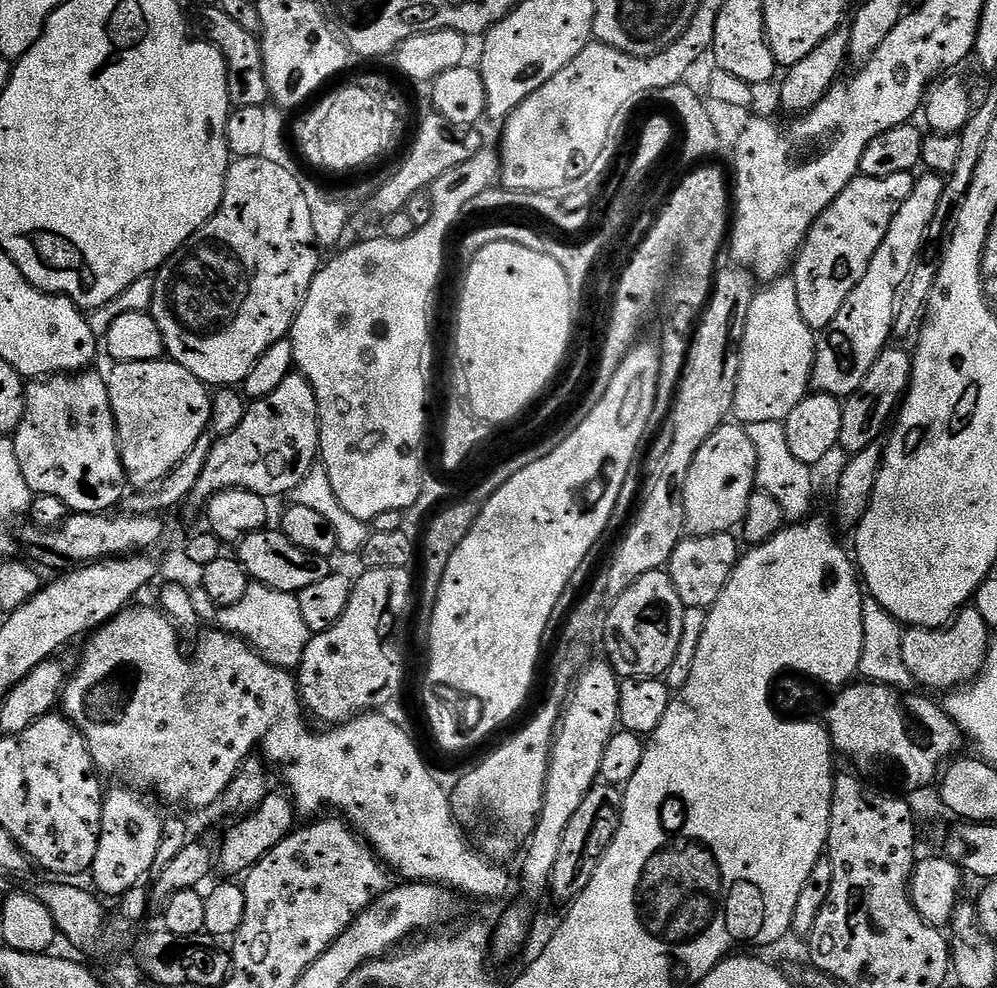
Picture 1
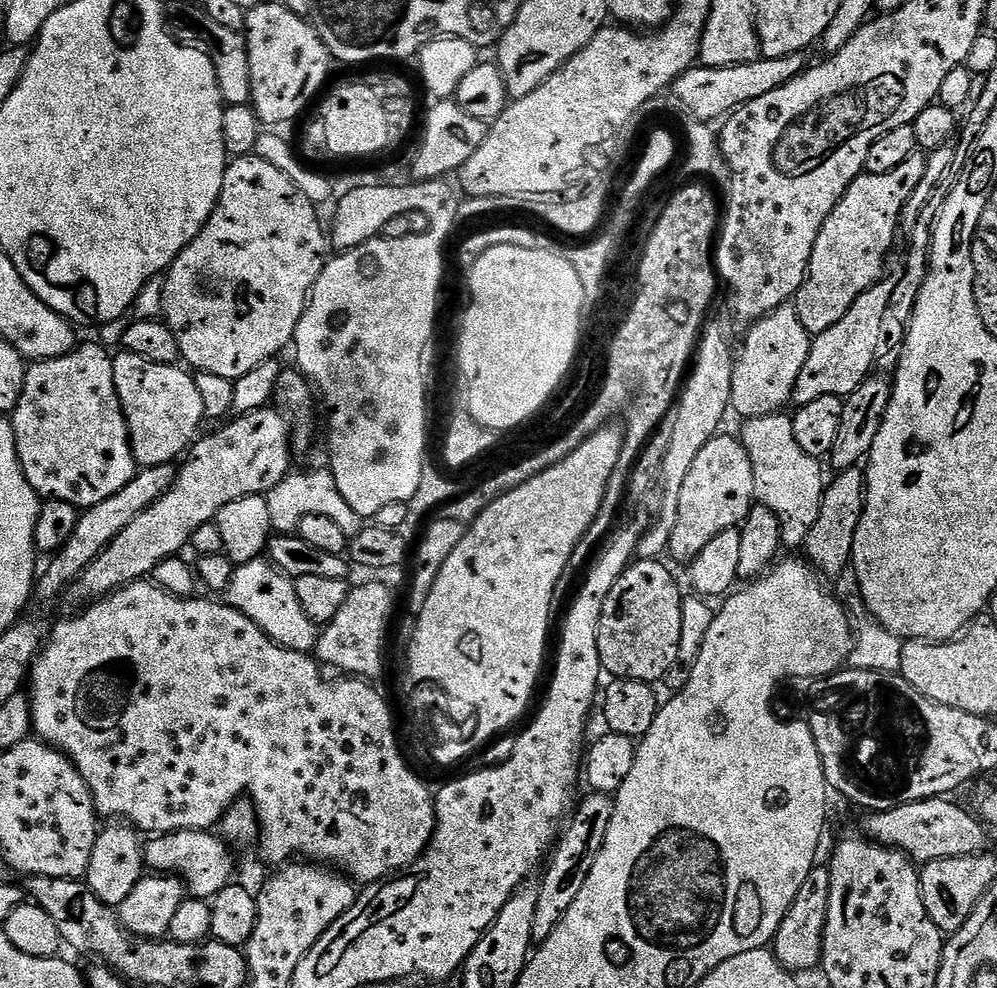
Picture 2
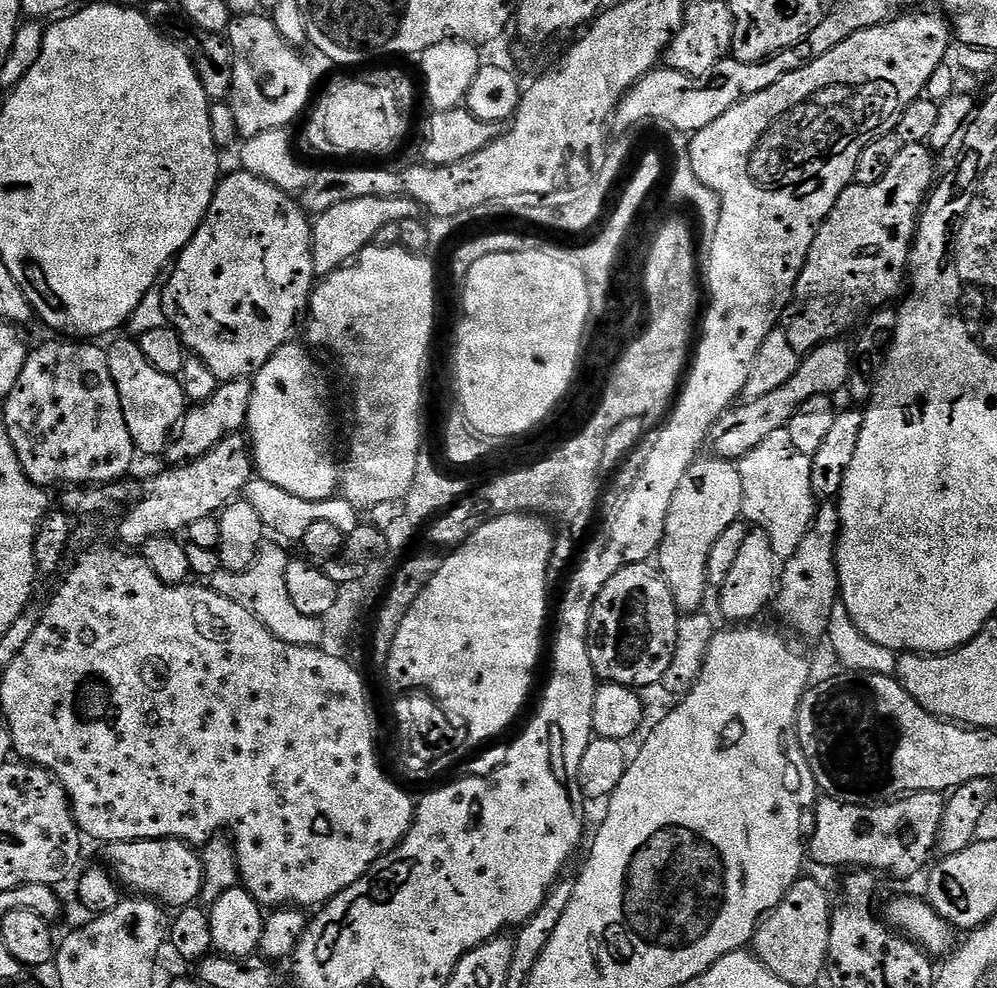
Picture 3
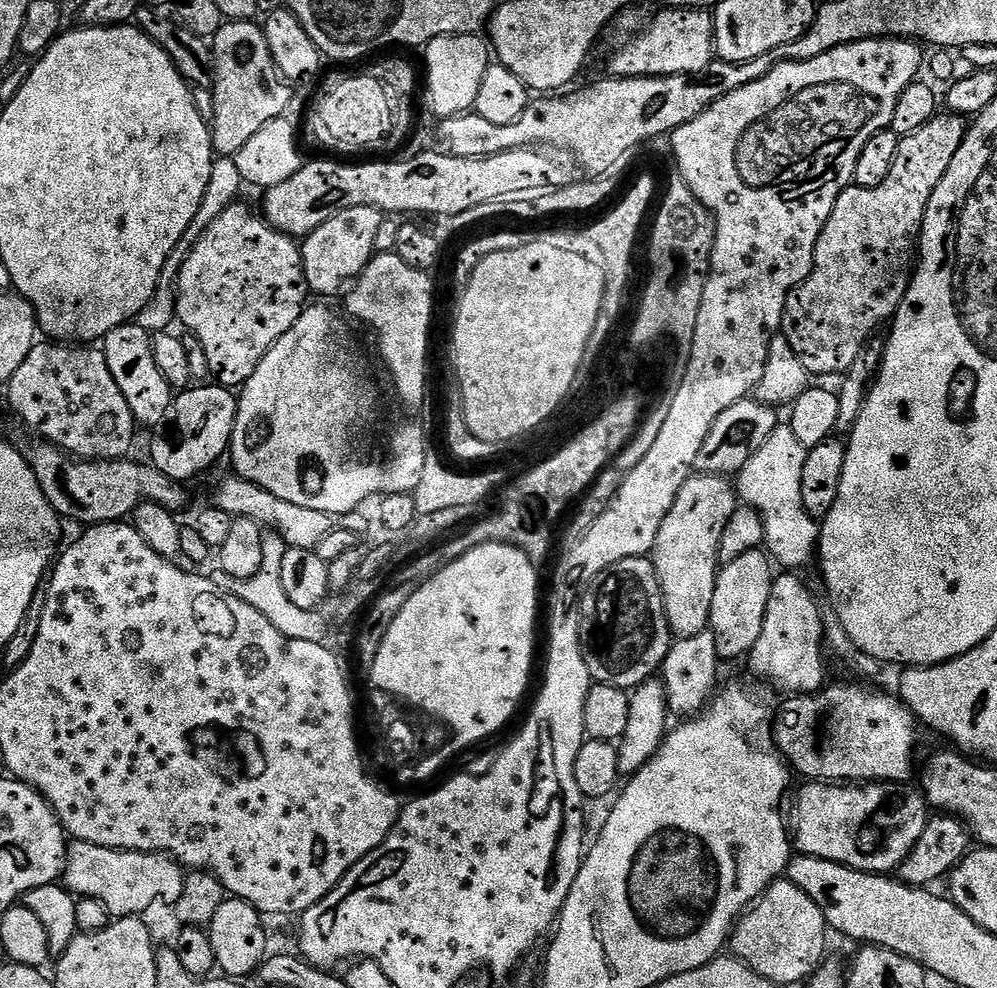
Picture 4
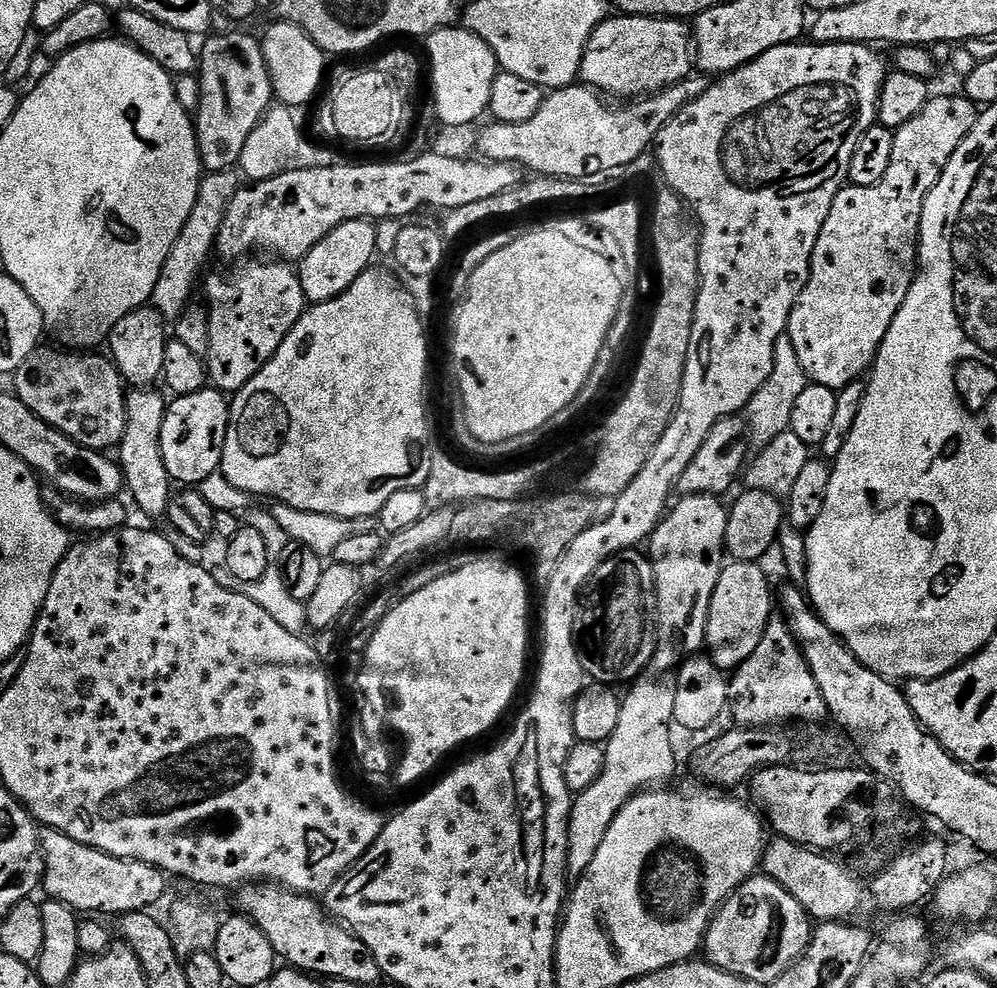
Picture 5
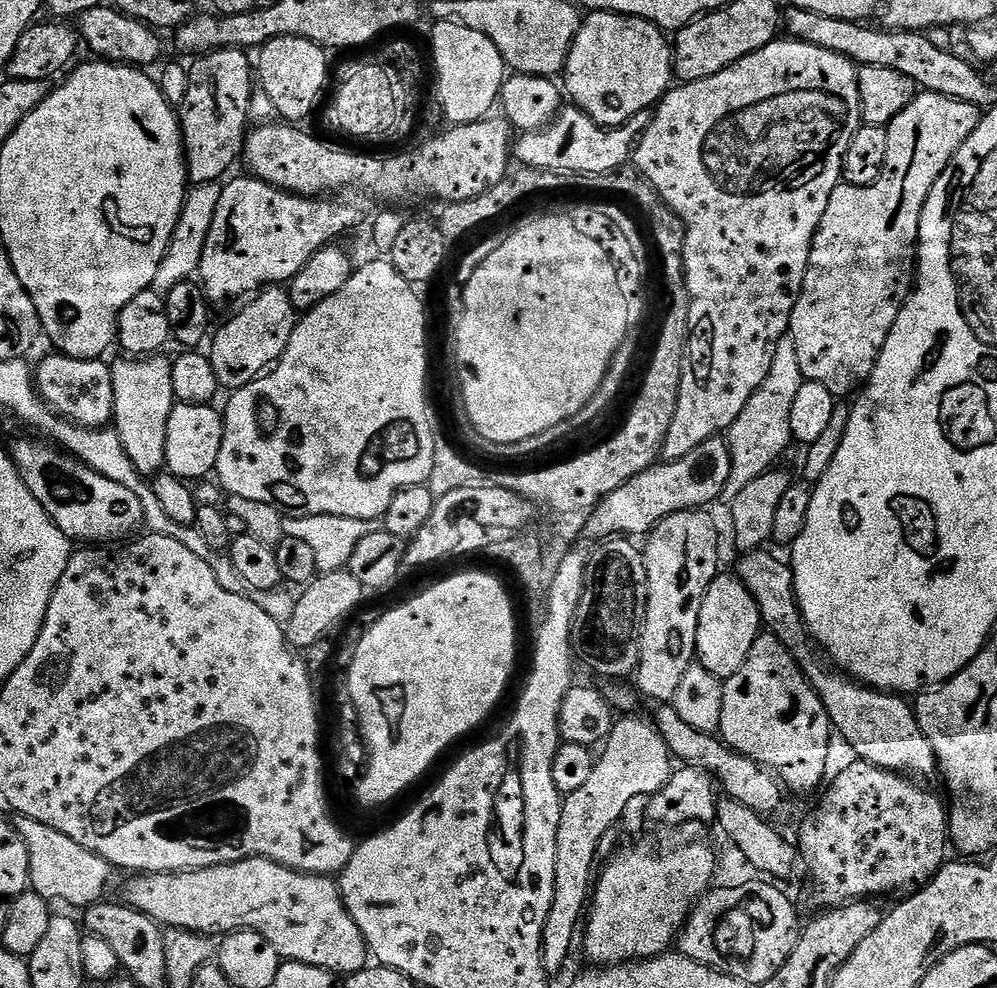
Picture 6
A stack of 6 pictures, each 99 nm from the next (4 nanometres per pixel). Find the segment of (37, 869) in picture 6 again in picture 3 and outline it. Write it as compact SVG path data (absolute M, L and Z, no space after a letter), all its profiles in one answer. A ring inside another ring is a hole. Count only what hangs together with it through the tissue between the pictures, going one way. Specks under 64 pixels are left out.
M135 840L109 844L103 850L103 863L127 891L128 888L132 891L129 893L155 898L172 910L187 908L200 900L204 885L204 863L201 853L193 845L185 844L183 840Z

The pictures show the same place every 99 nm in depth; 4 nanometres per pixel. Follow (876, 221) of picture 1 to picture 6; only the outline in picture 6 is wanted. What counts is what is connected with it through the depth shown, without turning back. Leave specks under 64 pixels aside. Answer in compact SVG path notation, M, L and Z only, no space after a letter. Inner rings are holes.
M921 91L912 99L910 106L906 106L906 110L902 110L902 114L895 116L886 126L890 143L886 149L886 166L882 170L878 182L874 182L870 186L854 186L853 184L841 182L834 190L834 194L830 194L830 202L826 202L826 214L822 214L822 222L818 222L818 230L812 239L812 249L808 259L808 273L804 279L798 302L792 311L790 325L790 335L794 338L794 346L798 350L798 366L802 366L802 374L805 380L818 382L822 386L826 386L826 390L830 390L832 396L844 398L847 392L853 391L852 393L855 393L857 389L867 384L868 379L872 377L872 371L878 362L882 346L886 346L886 338L890 334L898 314L904 309L904 304L909 298L918 275L920 219L922 218L922 210L928 201L930 190L934 190L934 182L938 182L938 178L946 170L946 166L950 166L954 154L958 154L958 150L966 142L966 138L970 138L970 134L974 134L974 130L980 125L981 115L981 108L970 102L962 102L958 98L950 98L946 94Z

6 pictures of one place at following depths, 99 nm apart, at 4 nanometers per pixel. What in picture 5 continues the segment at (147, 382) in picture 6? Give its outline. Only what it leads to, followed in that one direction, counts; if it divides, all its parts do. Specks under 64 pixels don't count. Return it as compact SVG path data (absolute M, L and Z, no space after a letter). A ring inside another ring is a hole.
M132 390L127 393L124 405L126 406L126 430L118 445L118 463L120 469L124 471L124 482L127 495L132 495L132 500L148 516L167 517L168 505L173 503L174 481L168 476L166 462L162 462L162 422L166 411L166 400L163 400L156 390Z

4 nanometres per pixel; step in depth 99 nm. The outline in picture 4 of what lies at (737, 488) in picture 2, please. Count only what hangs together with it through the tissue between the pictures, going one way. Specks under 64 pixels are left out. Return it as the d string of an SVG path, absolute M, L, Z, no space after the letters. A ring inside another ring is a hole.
M694 474L678 490L678 498L674 498L674 506L670 506L670 514L666 514L662 530L658 530L650 559L664 595L664 609L673 637L693 636L709 627L722 530L726 530L726 522L730 522L737 507L737 489L731 479Z

